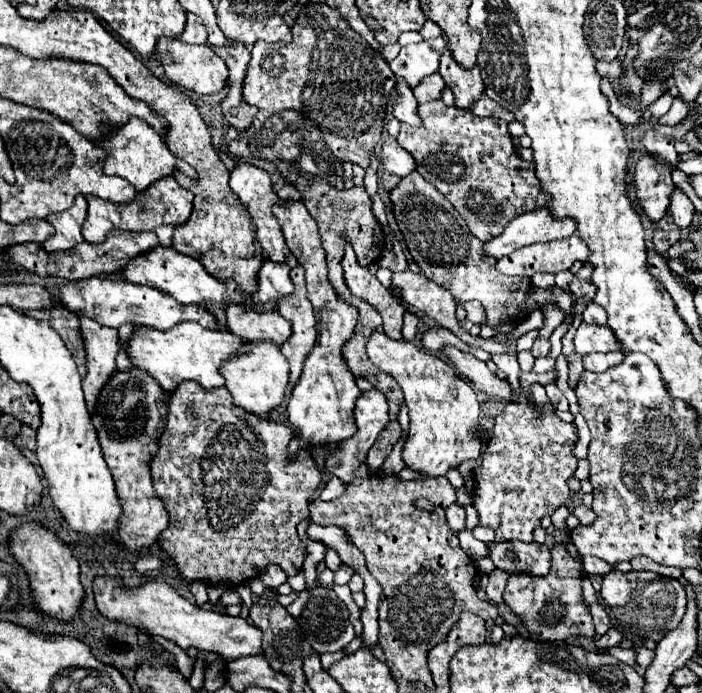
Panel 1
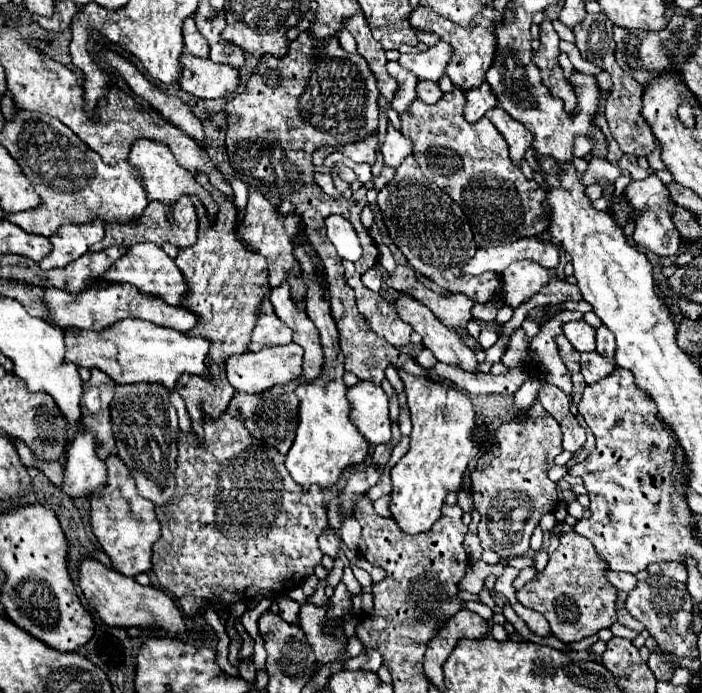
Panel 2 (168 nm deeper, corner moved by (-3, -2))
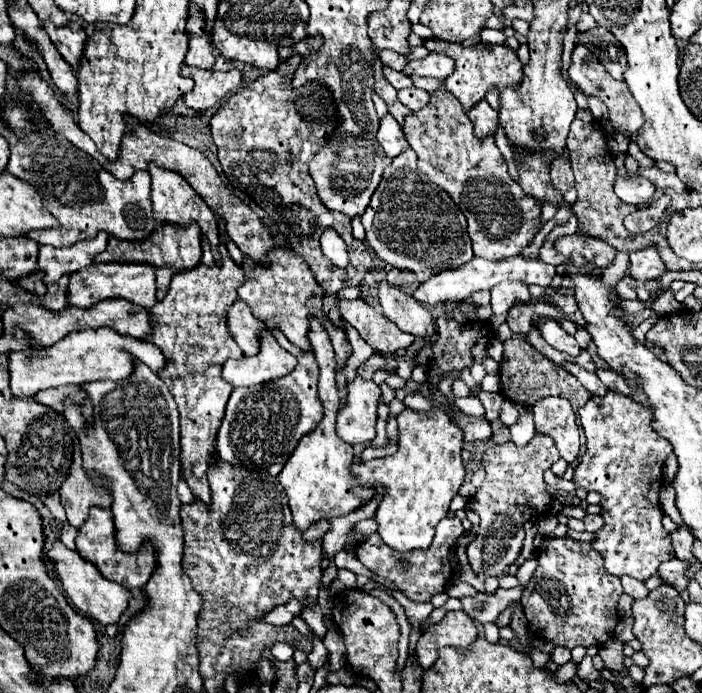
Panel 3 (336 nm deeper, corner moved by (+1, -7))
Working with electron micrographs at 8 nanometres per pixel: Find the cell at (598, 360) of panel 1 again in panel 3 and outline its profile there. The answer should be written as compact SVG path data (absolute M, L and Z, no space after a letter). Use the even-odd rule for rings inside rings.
M565 362L563 368L565 368L567 372L571 372L591 394L595 394L595 396L605 396L605 394L607 394L607 388L605 388L605 384L601 384L601 380L597 378L597 374L587 372L587 370L581 368L579 364L569 364L569 362Z

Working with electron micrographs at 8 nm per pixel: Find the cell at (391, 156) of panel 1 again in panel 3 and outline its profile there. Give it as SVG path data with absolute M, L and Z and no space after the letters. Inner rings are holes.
M391 114L381 118L381 126L379 126L379 132L377 132L377 142L389 158L399 156L409 146L405 136L403 136L403 130L401 130L399 122Z

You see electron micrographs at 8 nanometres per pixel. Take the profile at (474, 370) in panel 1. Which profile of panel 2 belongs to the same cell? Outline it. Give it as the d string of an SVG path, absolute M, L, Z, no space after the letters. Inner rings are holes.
M405 293L395 295L393 305L401 319L423 337L423 345L431 349L441 363L457 365L465 371L475 373L475 353L451 329L447 329L425 305Z

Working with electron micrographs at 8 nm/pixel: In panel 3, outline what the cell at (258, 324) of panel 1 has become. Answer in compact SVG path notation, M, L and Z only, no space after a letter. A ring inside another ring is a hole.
M237 300L227 314L229 332L235 342L239 344L245 356L255 356L255 352L259 350L259 332L265 330L265 324L261 324L261 320L257 320L257 316L253 316L249 306L241 300Z

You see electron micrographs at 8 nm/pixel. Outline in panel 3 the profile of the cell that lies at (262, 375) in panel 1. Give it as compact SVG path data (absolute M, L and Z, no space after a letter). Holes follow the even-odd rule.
M261 332L261 352L253 358L227 360L221 376L235 388L257 386L293 372L297 360L291 352L283 350L269 332Z

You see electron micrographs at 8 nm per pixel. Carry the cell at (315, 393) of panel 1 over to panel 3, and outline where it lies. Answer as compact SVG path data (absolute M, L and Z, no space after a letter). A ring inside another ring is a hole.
M311 316L309 322L311 322L309 342L311 342L311 350L313 350L319 370L321 370L319 398L323 402L323 418L317 424L317 428L313 432L309 432L309 436L303 436L299 440L295 452L291 454L291 458L285 462L283 470L277 476L287 492L289 508L293 512L293 524L299 530L307 530L313 522L323 520L323 518L349 514L351 510L359 508L373 496L371 490L367 490L365 486L357 484L357 480L353 480L353 474L351 474L351 464L353 464L353 456L355 456L353 446L343 442L335 432L335 418L337 418L341 398L339 398L339 390L335 384L337 360L335 360L335 352L331 348L331 340L329 340L323 324L317 318Z

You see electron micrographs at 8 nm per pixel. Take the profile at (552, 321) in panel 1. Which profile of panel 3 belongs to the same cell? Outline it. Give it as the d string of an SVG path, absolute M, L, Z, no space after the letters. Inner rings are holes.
M535 434L535 438L525 446L505 442L483 452L481 466L485 468L487 478L477 494L469 498L471 510L481 518L479 536L467 546L469 564L479 578L501 576L511 564L517 562L525 540L523 524L545 514L551 504L551 494L543 482L543 472L551 468L555 460L559 460L557 446L553 444L551 436L545 434Z

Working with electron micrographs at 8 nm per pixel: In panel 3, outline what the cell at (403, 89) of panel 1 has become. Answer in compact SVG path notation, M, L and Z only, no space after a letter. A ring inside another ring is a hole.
M383 68L383 74L385 74L387 82L393 84L397 90L401 90L401 88L405 88L405 86L411 86L411 78L405 76L403 72L395 72L395 70L391 70L391 68Z

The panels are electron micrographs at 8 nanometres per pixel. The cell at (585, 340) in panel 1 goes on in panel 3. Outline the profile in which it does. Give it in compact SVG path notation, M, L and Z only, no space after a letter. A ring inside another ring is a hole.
M545 318L543 322L539 322L539 330L541 330L541 336L545 338L545 342L551 344L553 348L557 348L569 356L581 354L581 346L577 344L577 340L571 334L567 334L555 320Z

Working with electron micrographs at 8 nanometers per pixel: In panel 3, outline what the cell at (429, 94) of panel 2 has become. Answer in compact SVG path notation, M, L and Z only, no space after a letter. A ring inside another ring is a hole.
M415 86L399 90L399 100L401 100L405 106L409 106L413 112L421 110L423 106L427 106L427 104L429 104L429 96L431 96L429 92L419 90L419 88L415 88Z

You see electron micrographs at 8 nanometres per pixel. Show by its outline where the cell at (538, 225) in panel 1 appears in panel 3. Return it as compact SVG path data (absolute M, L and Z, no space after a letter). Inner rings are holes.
M513 256L509 260L485 260L485 258L473 258L471 262L455 268L455 270L443 270L437 276L429 278L427 282L423 282L413 298L419 302L427 302L427 304L437 304L437 302L445 302L445 300L463 300L469 294L477 292L477 290L491 290L495 284L503 282L503 280L521 280L525 284L539 284L539 286L551 286L551 276L556 274L555 266L545 264L543 260L535 260L535 258L527 258L527 256Z

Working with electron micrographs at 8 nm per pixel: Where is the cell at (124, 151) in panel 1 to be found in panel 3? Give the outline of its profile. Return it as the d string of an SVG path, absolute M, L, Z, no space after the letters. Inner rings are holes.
M153 162L147 164L147 172L151 174L151 204L153 204L153 218L157 222L171 222L171 224L181 224L181 226L187 226L191 220L195 220L201 228L201 232L209 238L211 242L211 250L213 250L213 256L219 260L219 230L217 230L217 218L213 214L213 210L207 208L207 204L203 202L203 198L183 180L181 174L177 172L169 172L167 168L157 168Z

